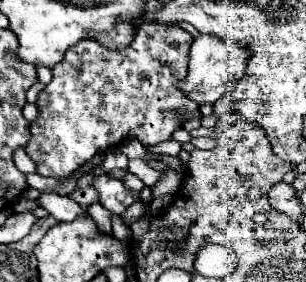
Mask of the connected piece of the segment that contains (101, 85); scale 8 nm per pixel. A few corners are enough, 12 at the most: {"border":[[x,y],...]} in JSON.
{"border":[[141,24],[79,40],[37,96],[29,158],[67,178],[121,140],[199,116],[177,84],[193,36]]}

